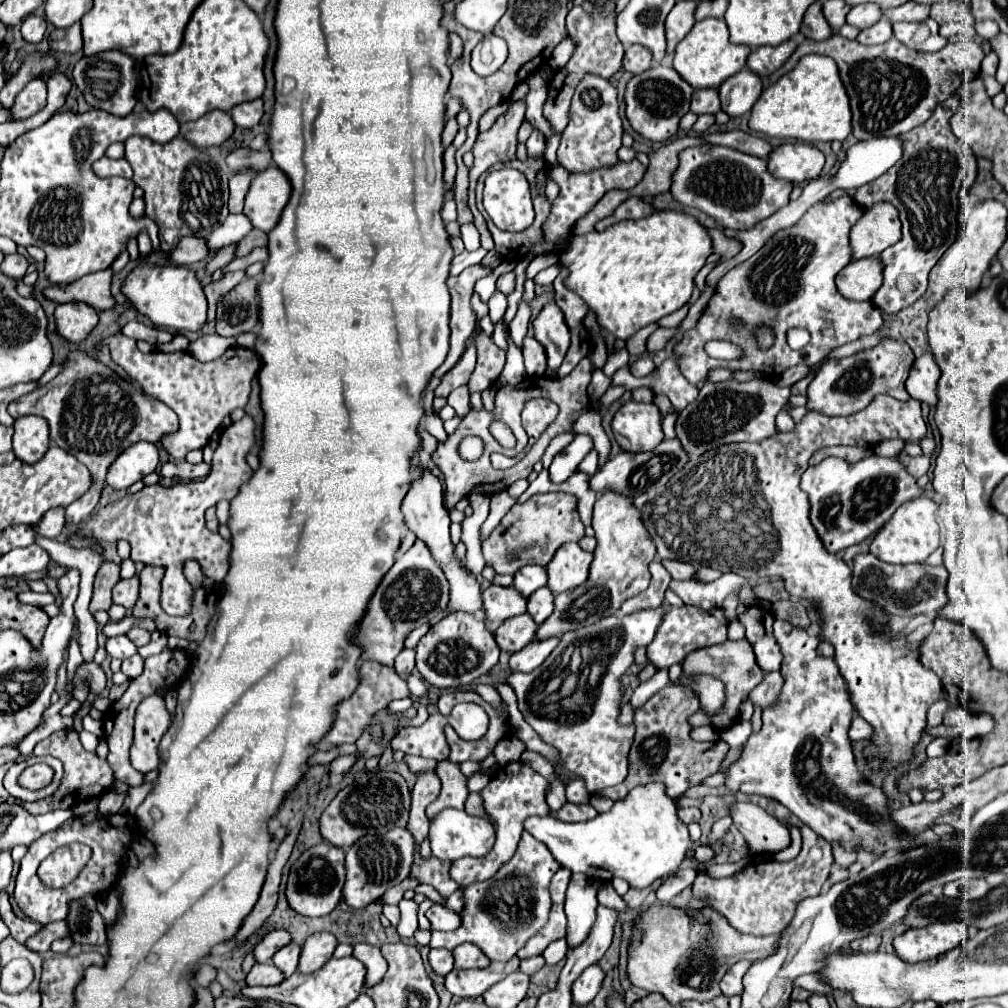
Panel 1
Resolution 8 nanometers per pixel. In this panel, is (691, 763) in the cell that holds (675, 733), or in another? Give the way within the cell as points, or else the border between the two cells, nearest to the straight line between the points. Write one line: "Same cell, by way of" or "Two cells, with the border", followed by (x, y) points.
Same cell, by way of (685, 747)

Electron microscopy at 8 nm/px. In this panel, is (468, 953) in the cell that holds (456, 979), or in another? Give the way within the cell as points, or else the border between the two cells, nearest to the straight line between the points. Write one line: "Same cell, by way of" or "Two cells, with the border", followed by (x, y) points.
Two cells, with the border (455, 968), (483, 969), (492, 965)

